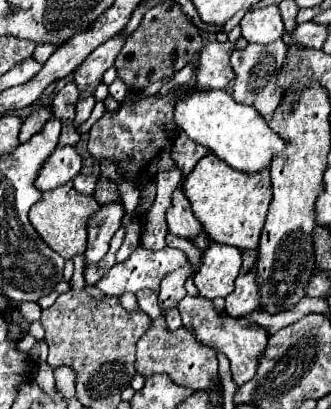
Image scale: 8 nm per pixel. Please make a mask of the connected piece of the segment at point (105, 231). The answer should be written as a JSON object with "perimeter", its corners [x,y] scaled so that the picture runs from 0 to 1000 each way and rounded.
{"perimeter":[[[323,499],[323,504],[305,504],[305,513],[293,523],[275,528],[275,543],[263,555],[269,597],[263,597],[263,616],[257,616],[257,655],[275,645],[299,645],[311,636],[311,626],[329,611],[329,587],[366,553],[372,523],[378,523],[372,504]]]}

